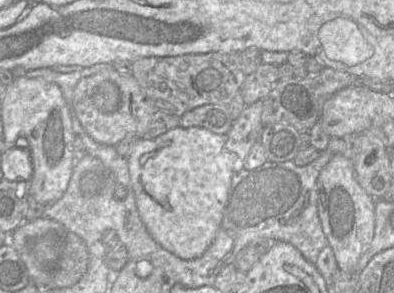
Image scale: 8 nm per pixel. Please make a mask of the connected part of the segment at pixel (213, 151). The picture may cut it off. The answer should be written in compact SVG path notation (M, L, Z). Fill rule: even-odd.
M177 126L154 139L140 138L127 157L130 185L142 222L156 242L181 259L200 257L220 227L233 173L239 166L236 155L226 149L225 140L226 135L202 127Z

